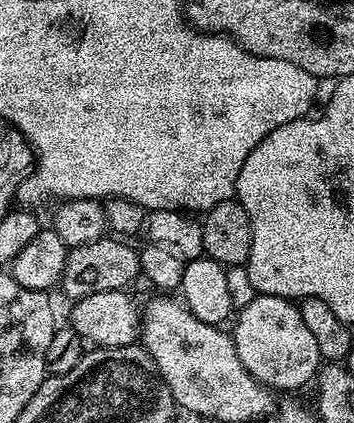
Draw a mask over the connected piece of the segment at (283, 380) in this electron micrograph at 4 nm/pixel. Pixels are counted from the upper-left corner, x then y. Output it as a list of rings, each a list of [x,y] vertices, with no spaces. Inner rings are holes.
[[[254,294],[249,304],[240,308],[236,312],[235,320],[237,324],[231,327],[233,344],[239,353],[239,361],[243,361],[243,369],[251,373],[261,384],[274,392],[280,393],[297,393],[300,387],[305,387],[314,382],[318,371],[323,366],[323,360],[319,353],[319,345],[315,342],[315,337],[307,330],[307,325],[301,316],[300,306],[296,302],[275,297],[274,295]]]

